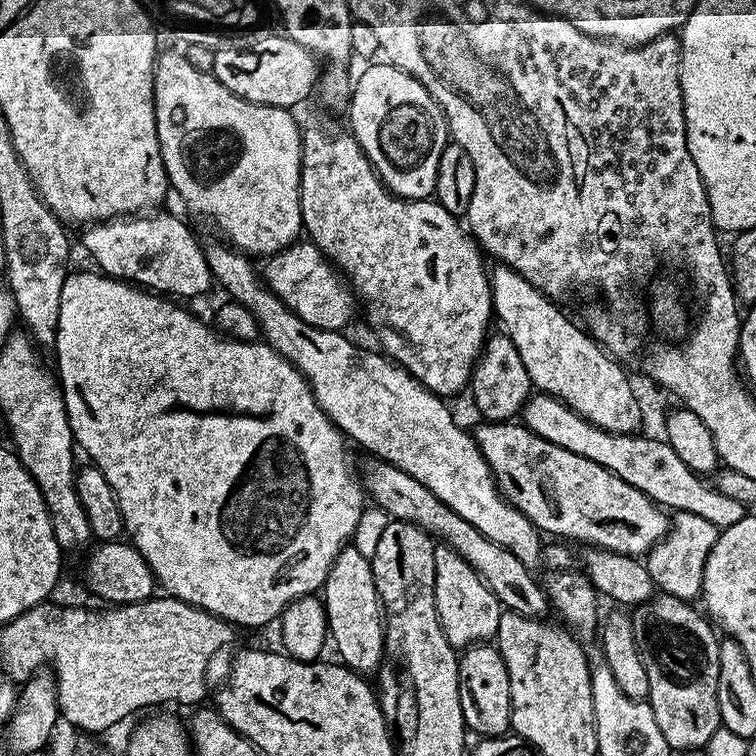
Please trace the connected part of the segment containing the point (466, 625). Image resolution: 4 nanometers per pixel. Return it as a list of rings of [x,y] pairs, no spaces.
[[[437,546],[434,550],[434,602],[442,634],[457,650],[491,641],[498,630],[502,606],[490,586],[453,548]]]

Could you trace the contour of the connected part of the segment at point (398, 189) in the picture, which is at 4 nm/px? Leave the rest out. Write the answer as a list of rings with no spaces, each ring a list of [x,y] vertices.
[[[379,63],[370,65],[360,77],[355,77],[351,101],[346,108],[346,115],[352,123],[350,131],[372,164],[372,169],[393,196],[400,196],[404,200],[429,199],[436,191],[438,158],[442,158],[442,150],[450,142],[444,111],[438,102],[434,102],[422,82],[390,63]]]

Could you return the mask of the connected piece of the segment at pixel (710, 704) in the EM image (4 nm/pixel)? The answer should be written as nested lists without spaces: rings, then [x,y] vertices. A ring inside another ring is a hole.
[[[656,594],[644,604],[635,605],[630,612],[636,645],[646,666],[646,678],[650,678],[648,705],[654,710],[654,722],[658,722],[658,730],[662,730],[662,738],[666,738],[668,745],[677,753],[688,752],[691,748],[707,749],[711,736],[722,727],[718,710],[720,640],[713,625],[692,607],[687,600]]]

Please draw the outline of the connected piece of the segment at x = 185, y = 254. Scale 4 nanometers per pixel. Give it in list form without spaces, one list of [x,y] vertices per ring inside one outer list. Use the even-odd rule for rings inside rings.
[[[164,210],[133,214],[85,227],[84,248],[89,258],[103,275],[143,286],[168,298],[206,295],[214,288],[214,281],[201,241],[196,241],[195,234],[178,217],[160,211]]]

